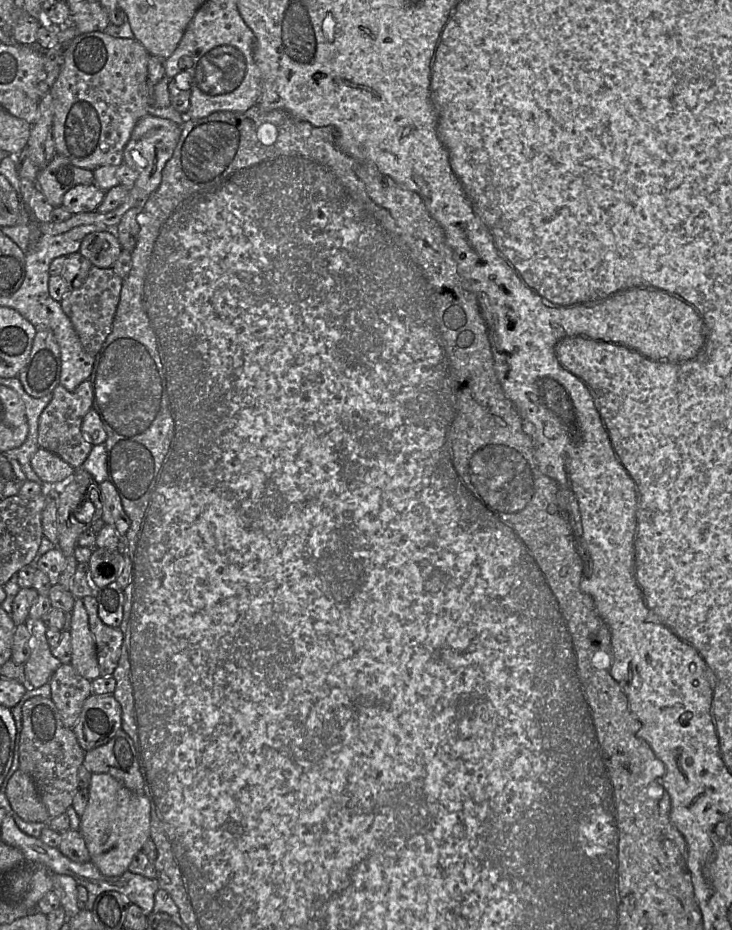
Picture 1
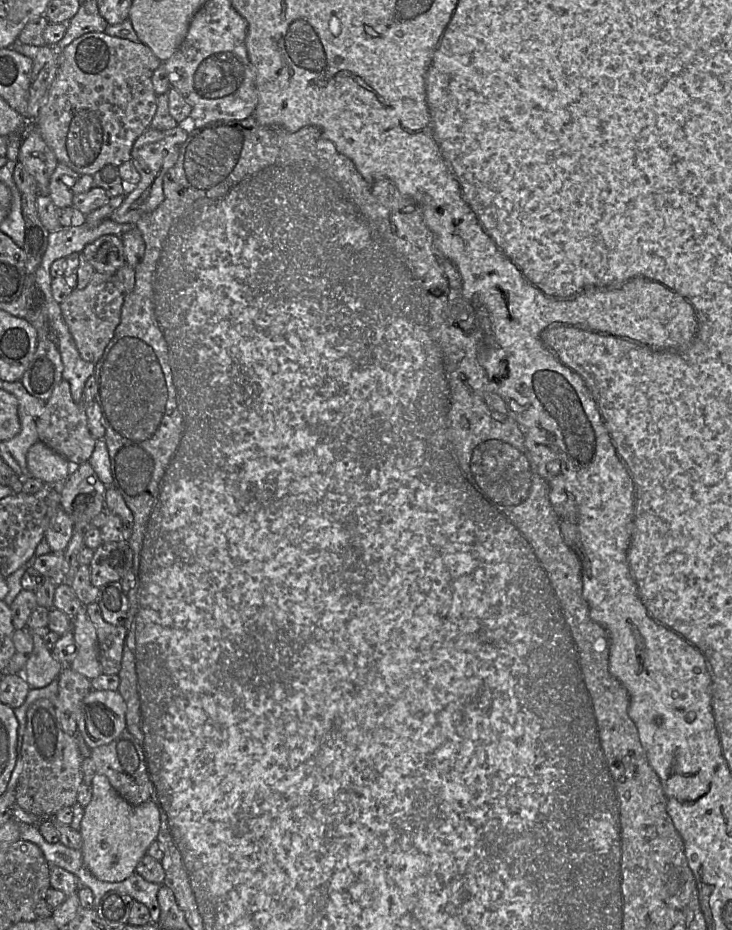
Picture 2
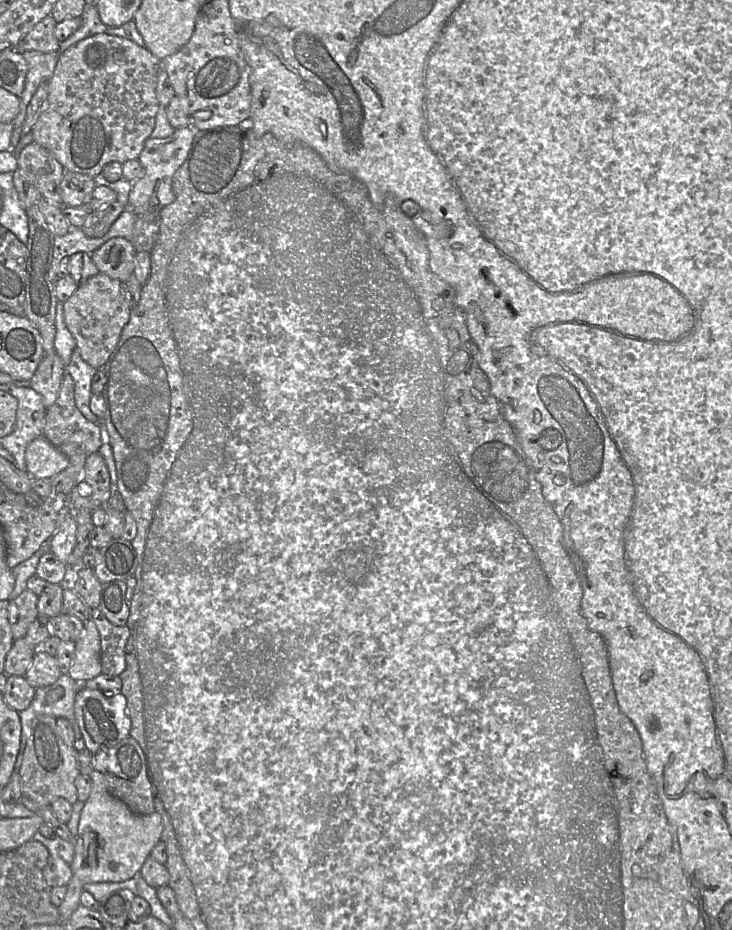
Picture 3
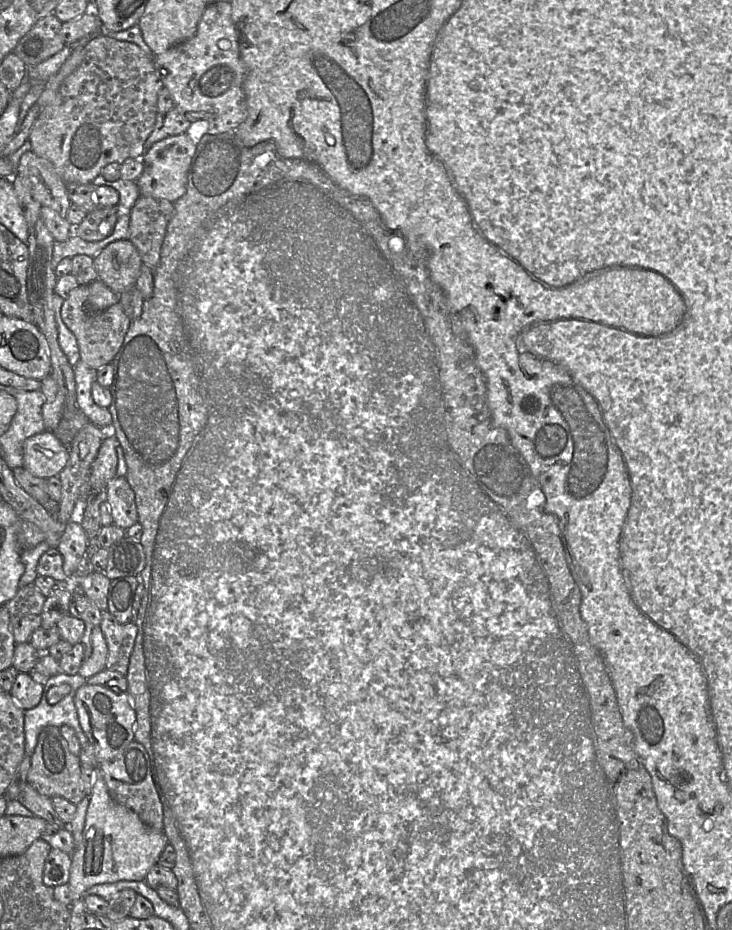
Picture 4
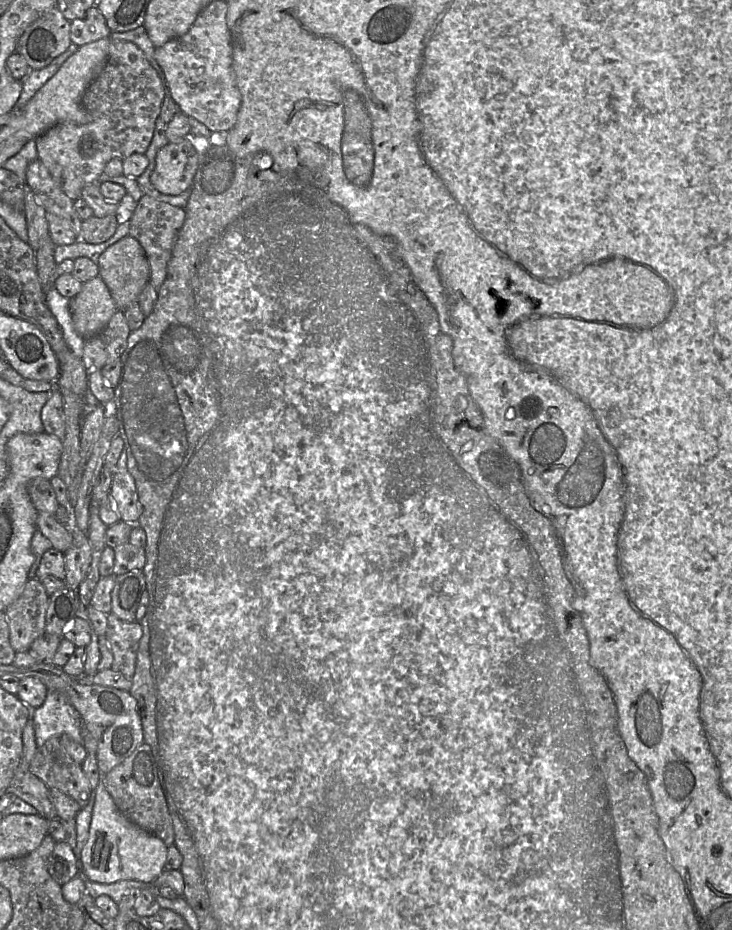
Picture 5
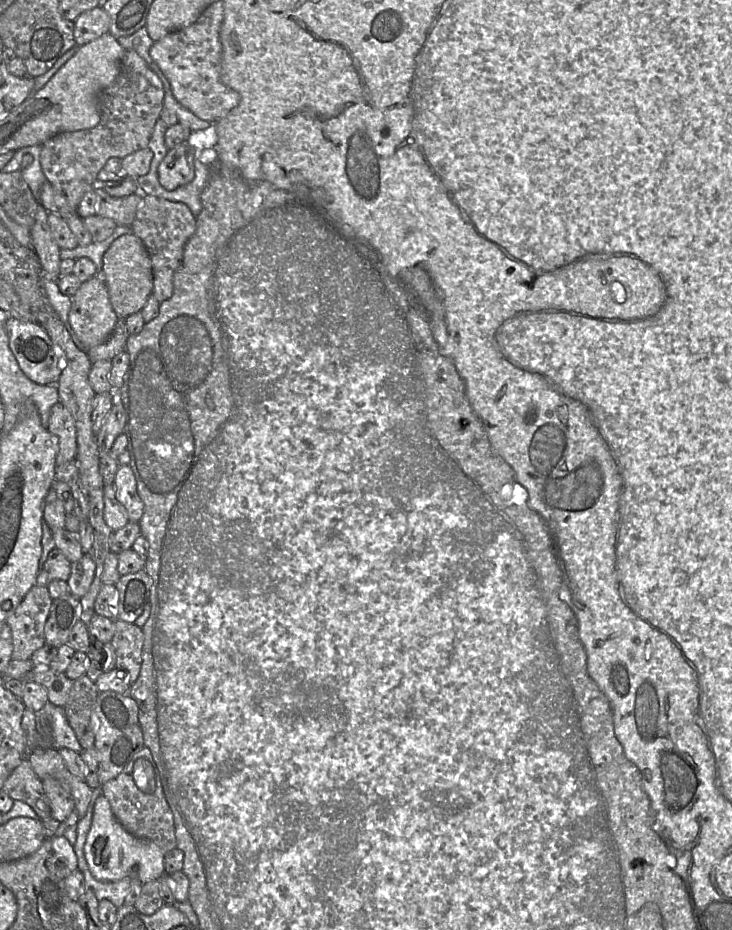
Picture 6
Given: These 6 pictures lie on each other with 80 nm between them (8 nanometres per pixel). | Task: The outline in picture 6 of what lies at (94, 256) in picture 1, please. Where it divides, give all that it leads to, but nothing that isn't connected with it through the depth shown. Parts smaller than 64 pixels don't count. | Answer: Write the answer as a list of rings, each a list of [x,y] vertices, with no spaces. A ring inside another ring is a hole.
[[[133,233],[116,239],[103,255],[103,280],[108,290],[113,310],[120,319],[140,312],[149,296],[153,294],[153,273],[149,254],[141,241]]]

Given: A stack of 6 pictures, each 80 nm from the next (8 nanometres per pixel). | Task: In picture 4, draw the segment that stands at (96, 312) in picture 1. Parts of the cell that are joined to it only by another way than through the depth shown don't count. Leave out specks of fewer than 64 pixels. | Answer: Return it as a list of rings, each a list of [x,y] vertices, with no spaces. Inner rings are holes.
[[[79,285],[64,301],[61,317],[77,339],[80,361],[97,372],[100,368],[111,364],[120,351],[131,320],[125,314],[120,302],[115,303],[100,313],[90,313],[86,309],[88,295],[89,285]]]

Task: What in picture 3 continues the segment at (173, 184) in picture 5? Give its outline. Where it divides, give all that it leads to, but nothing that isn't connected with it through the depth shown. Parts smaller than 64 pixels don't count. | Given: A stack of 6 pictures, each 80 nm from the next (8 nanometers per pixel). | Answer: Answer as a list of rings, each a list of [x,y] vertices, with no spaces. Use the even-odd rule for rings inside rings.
[[[184,127],[176,129],[167,138],[150,137],[145,141],[144,148],[137,158],[144,168],[144,175],[133,182],[126,209],[137,216],[141,216],[151,211],[159,211],[162,207],[174,201],[175,194],[172,188],[172,179],[175,172],[187,158],[193,138],[194,133],[190,128]]]

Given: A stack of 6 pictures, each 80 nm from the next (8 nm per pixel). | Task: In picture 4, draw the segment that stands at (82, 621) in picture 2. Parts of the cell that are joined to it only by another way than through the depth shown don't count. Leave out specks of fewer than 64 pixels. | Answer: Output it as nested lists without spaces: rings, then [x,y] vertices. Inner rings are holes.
[[[85,622],[85,624],[86,630],[81,642],[85,651],[78,675],[88,679],[105,669],[108,648],[100,626],[93,626],[90,622]],[[89,638],[91,638],[91,643],[89,643]]]

